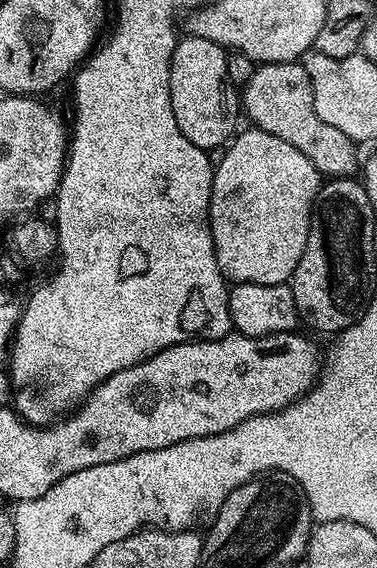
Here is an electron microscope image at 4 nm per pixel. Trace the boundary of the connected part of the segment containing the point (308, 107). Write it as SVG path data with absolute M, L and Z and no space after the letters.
M278 62L277 64L261 64L256 73L242 86L242 112L249 116L255 127L266 134L274 134L274 138L282 138L294 150L302 150L310 162L324 178L348 178L357 171L357 141L350 139L338 126L330 126L330 122L322 122L314 110L314 90L310 82L310 74L300 62Z

